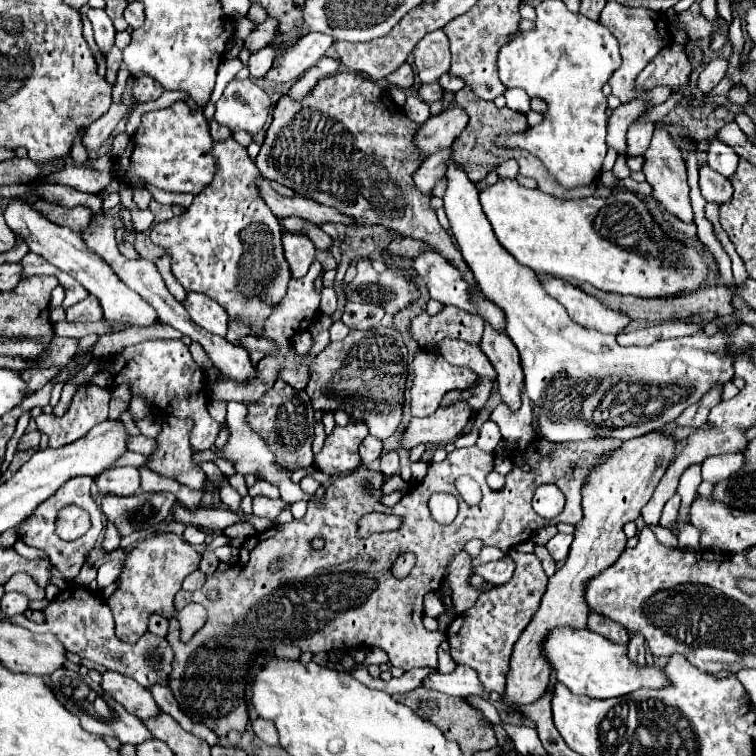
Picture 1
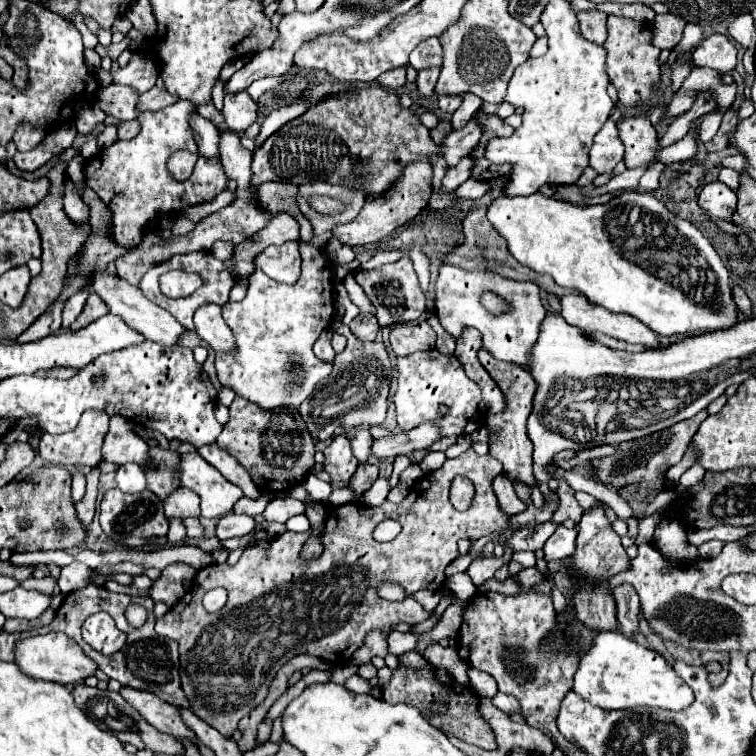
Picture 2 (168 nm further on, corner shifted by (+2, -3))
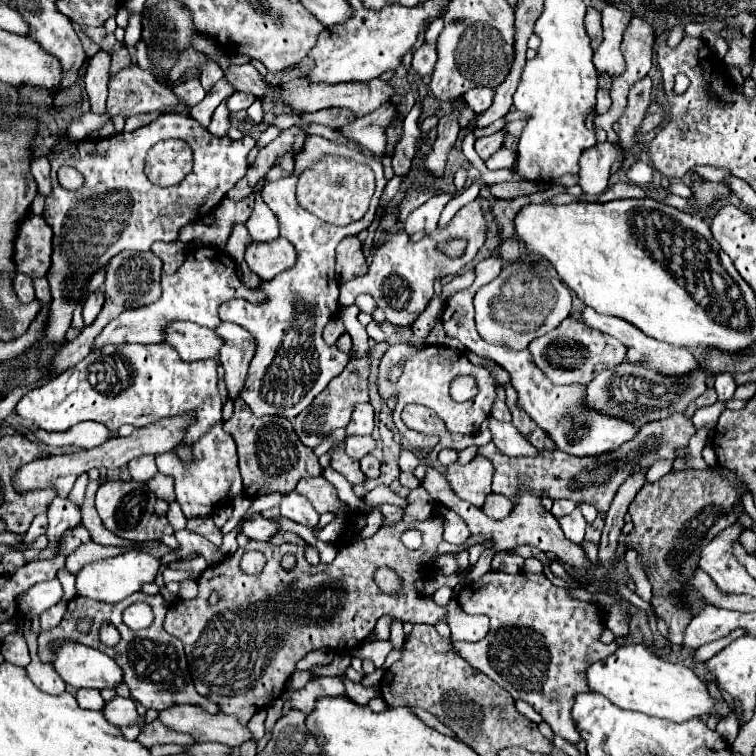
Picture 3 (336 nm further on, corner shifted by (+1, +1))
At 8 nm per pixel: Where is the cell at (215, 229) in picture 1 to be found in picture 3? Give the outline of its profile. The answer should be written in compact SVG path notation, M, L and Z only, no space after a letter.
M129 66L117 72L109 80L109 98L107 98L107 114L115 116L137 116L143 112L155 112L155 110L167 110L173 114L189 114L189 106L183 104L183 100L177 100L175 94L169 88L163 88L151 72L141 70L139 66Z

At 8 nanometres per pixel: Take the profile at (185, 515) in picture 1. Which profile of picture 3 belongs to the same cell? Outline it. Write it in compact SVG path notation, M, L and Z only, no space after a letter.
M253 514L241 522L241 532L251 540L269 540L273 534L277 534L277 524L263 514Z

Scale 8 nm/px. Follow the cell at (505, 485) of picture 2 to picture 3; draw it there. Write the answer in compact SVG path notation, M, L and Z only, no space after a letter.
M491 494L487 496L485 500L485 506L483 506L483 512L489 516L489 518L495 518L495 520L501 520L505 518L509 512L511 512L513 504L507 496L501 496L501 494Z

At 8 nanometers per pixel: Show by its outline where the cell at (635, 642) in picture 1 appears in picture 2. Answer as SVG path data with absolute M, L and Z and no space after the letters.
M622 584L612 592L616 600L616 618L628 638L632 638L638 632L638 612L640 612L640 602L638 594L630 584Z

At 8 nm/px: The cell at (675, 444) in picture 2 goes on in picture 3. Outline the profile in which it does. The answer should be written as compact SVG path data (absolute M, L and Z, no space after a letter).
M685 414L669 416L667 420L651 422L639 428L633 440L621 444L619 448L599 454L599 456L571 456L567 452L541 452L537 458L509 458L503 456L493 442L479 446L479 454L487 456L495 466L493 492L509 496L515 500L517 488L531 488L537 494L547 492L553 500L569 498L573 502L589 502L597 510L607 512L619 486L639 470L649 470L657 460L675 460L679 448L687 448L689 438L695 434L691 418Z

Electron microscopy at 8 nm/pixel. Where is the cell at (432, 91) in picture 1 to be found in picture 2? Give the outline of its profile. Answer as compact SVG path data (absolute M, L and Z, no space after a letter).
M436 66L420 70L418 72L418 92L424 96L432 96L436 82L438 82L438 74L440 74L440 68L436 68Z

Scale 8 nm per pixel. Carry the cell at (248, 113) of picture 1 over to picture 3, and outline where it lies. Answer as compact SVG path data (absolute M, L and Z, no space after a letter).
M235 92L229 100L227 100L227 108L229 112L237 112L237 110L247 110L253 104L255 96L247 94L247 92Z

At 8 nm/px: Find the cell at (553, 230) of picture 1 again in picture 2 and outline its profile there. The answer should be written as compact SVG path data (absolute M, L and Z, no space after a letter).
M540 192L530 196L500 196L488 208L488 220L506 238L510 254L534 272L550 274L560 286L574 288L590 302L638 318L660 336L700 334L726 330L738 322L732 296L732 278L710 240L688 220L670 212L662 200L648 192L622 192L608 204L576 206L558 202Z

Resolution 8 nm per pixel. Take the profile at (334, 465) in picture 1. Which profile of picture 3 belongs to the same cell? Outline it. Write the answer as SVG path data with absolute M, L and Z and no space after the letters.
M343 442L333 444L333 448L331 448L331 468L337 470L339 474L343 474L351 484L359 484L365 480L361 468L359 468L359 462L353 460L351 456L347 456Z

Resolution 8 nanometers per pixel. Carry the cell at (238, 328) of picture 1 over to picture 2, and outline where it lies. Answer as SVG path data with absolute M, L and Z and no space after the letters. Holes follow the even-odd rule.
M314 180L314 184L302 184L298 188L298 210L310 220L314 232L310 242L298 240L302 252L302 274L296 284L280 284L256 272L250 276L246 298L240 302L226 302L222 306L222 318L236 336L236 352L216 354L216 370L220 384L230 386L238 396L266 410L280 406L298 408L310 396L316 384L330 376L332 362L324 362L312 352L314 342L318 340L322 330L330 326L334 316L332 264L324 258L322 250L326 250L326 244L332 238L332 230L338 224L346 224L356 218L364 202L366 192L350 190L344 184L330 184L326 180ZM308 194L326 194L342 198L350 206L346 208L346 212L336 216L316 216L316 212L312 212L306 202Z

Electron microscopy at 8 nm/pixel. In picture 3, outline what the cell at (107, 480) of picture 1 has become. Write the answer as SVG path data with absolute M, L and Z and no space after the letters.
M139 456L139 458L131 460L127 464L127 468L131 472L131 480L135 480L135 482L147 482L157 474L153 456Z

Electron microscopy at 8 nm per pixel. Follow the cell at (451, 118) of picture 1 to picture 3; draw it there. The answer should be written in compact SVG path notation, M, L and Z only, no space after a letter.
M471 88L463 98L465 98L467 106L469 106L473 112L481 114L483 110L487 110L487 108L491 106L493 94L495 94L495 92L489 90L489 88Z

